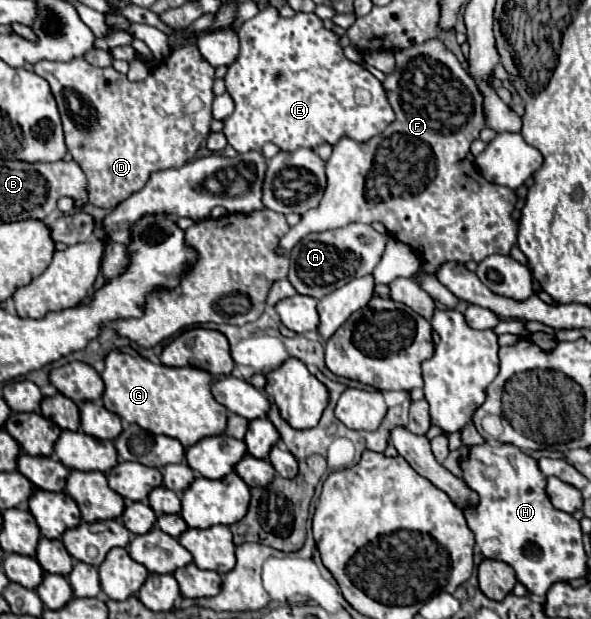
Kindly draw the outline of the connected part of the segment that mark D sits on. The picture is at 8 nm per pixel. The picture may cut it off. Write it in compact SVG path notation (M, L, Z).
M194 37L182 41L178 49L172 49L170 57L164 63L160 63L160 67L152 69L150 75L140 83L128 81L126 75L118 73L112 65L104 69L92 67L82 57L72 59L68 63L42 61L34 65L34 73L38 73L50 83L50 89L56 97L62 115L68 153L82 167L88 179L90 205L114 209L132 193L140 191L154 171L182 167L196 155L200 143L210 133L214 99L212 85L216 79L214 71L216 69L200 55Z

